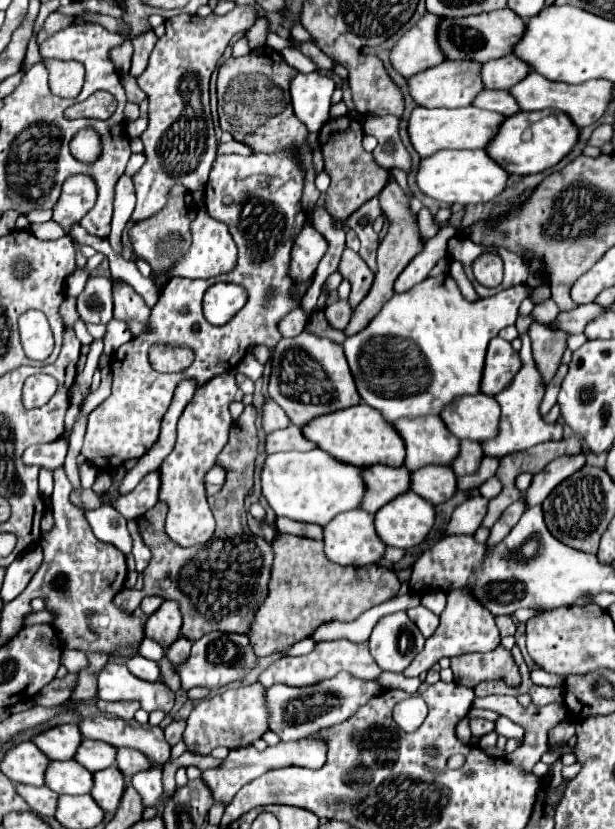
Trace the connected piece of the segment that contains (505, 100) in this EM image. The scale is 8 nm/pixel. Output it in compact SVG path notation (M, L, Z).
M484 90L480 92L480 96L474 100L474 106L484 108L484 110L494 110L498 114L504 116L514 116L520 112L518 102L514 100L514 96L510 96L510 92L502 92L502 90Z

